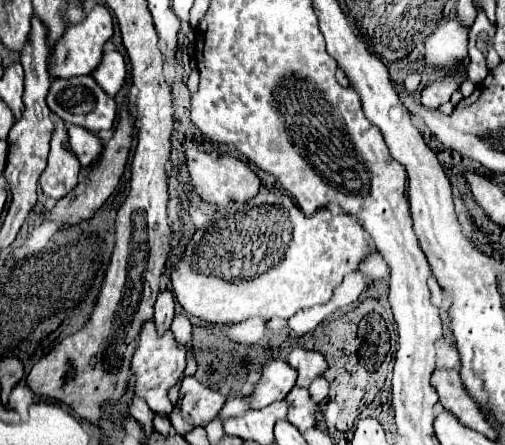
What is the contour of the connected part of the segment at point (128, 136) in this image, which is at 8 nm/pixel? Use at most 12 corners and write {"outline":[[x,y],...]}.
{"outline":[[128,101],[114,137],[86,183],[62,197],[46,219],[80,223],[116,189],[134,125]]}

